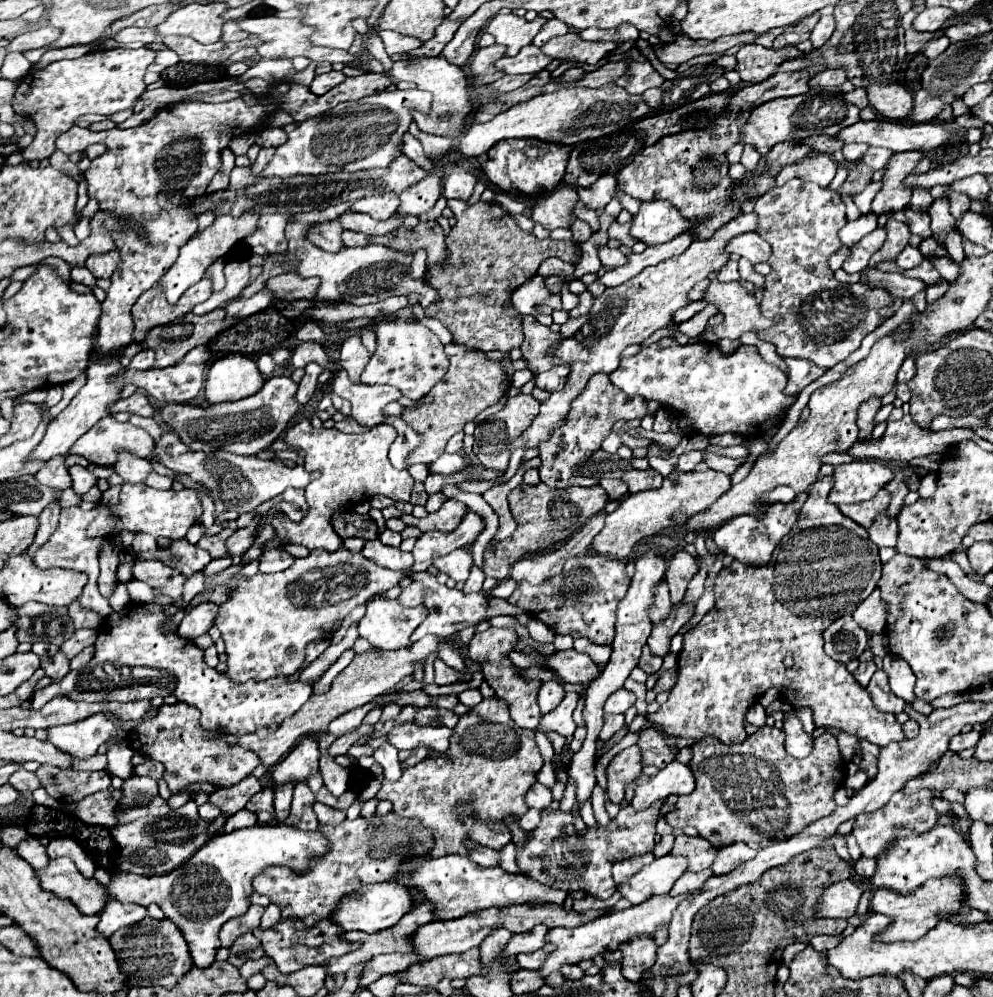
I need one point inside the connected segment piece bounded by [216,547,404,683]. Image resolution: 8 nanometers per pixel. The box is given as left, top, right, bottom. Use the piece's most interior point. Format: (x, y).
(266, 624)

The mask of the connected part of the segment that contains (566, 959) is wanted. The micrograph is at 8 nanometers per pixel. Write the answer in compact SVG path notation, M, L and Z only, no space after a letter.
M660 895L660 897L650 897L646 903L628 907L624 911L614 911L610 915L598 917L596 921L590 921L586 925L574 927L574 929L564 929L564 927L556 927L548 931L548 941L556 945L556 951L548 955L544 967L540 969L542 975L548 975L552 971L558 971L564 963L580 963L582 959L594 959L596 955L602 955L606 951L616 951L620 943L626 943L634 933L650 933L654 935L656 929L660 925L668 925L672 911L676 909L676 905L688 895L678 895L678 897L670 897L670 895Z

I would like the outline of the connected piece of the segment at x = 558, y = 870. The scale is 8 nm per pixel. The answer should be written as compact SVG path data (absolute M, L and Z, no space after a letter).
M660 799L658 803L654 803L654 807L648 807L644 811L636 811L632 805L626 805L614 819L610 819L608 825L586 827L584 831L578 831L572 825L570 813L546 807L542 809L540 825L526 837L524 849L516 855L518 871L554 889L584 889L598 899L608 899L616 891L616 885L612 881L612 865L636 855L650 853L654 849L656 821L660 817L660 807L664 805L664 801L666 799Z

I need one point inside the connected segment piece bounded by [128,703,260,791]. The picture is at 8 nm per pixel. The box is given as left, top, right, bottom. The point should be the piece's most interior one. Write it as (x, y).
(174, 737)

